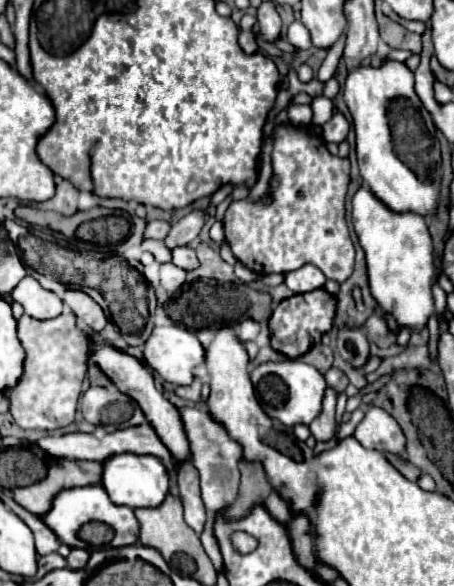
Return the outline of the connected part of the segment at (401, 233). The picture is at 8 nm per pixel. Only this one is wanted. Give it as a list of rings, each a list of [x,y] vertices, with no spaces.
[[[361,186],[353,198],[353,226],[359,238],[361,248],[365,250],[367,260],[367,274],[369,274],[369,288],[375,298],[375,302],[389,314],[395,316],[397,324],[403,328],[409,328],[413,332],[421,332],[421,328],[427,326],[429,318],[435,314],[433,308],[433,296],[431,296],[431,284],[433,284],[433,242],[427,232],[425,218],[415,212],[391,212],[381,200],[377,200],[367,186]]]

